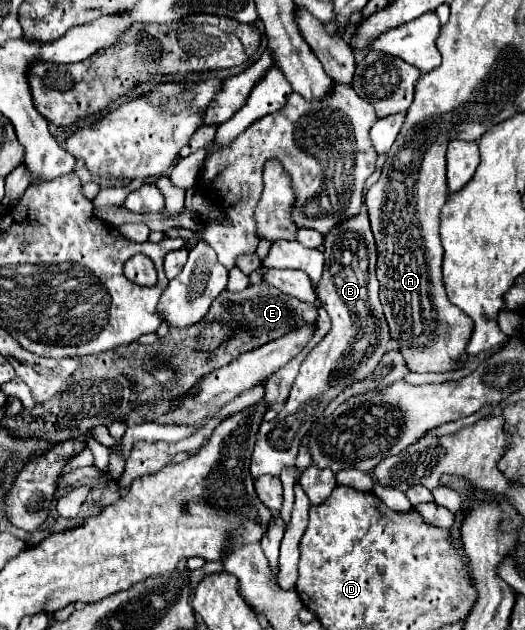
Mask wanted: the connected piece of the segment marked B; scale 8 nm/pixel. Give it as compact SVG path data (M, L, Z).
M366 206L356 218L340 222L324 236L324 274L314 290L332 320L332 328L304 358L284 408L274 420L260 424L250 462L252 478L262 474L280 476L284 468L294 466L302 436L324 414L326 406L344 390L344 384L352 386L368 378L388 350L390 332L378 300L376 244Z

